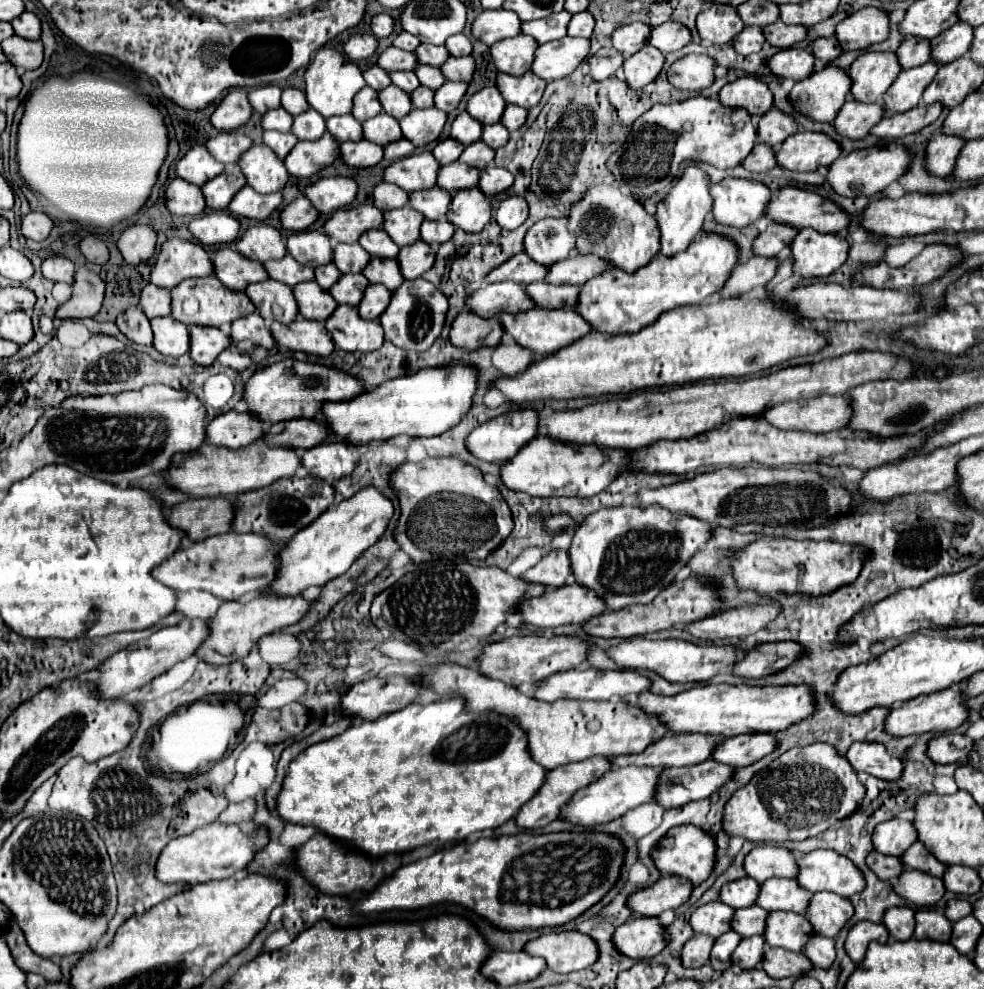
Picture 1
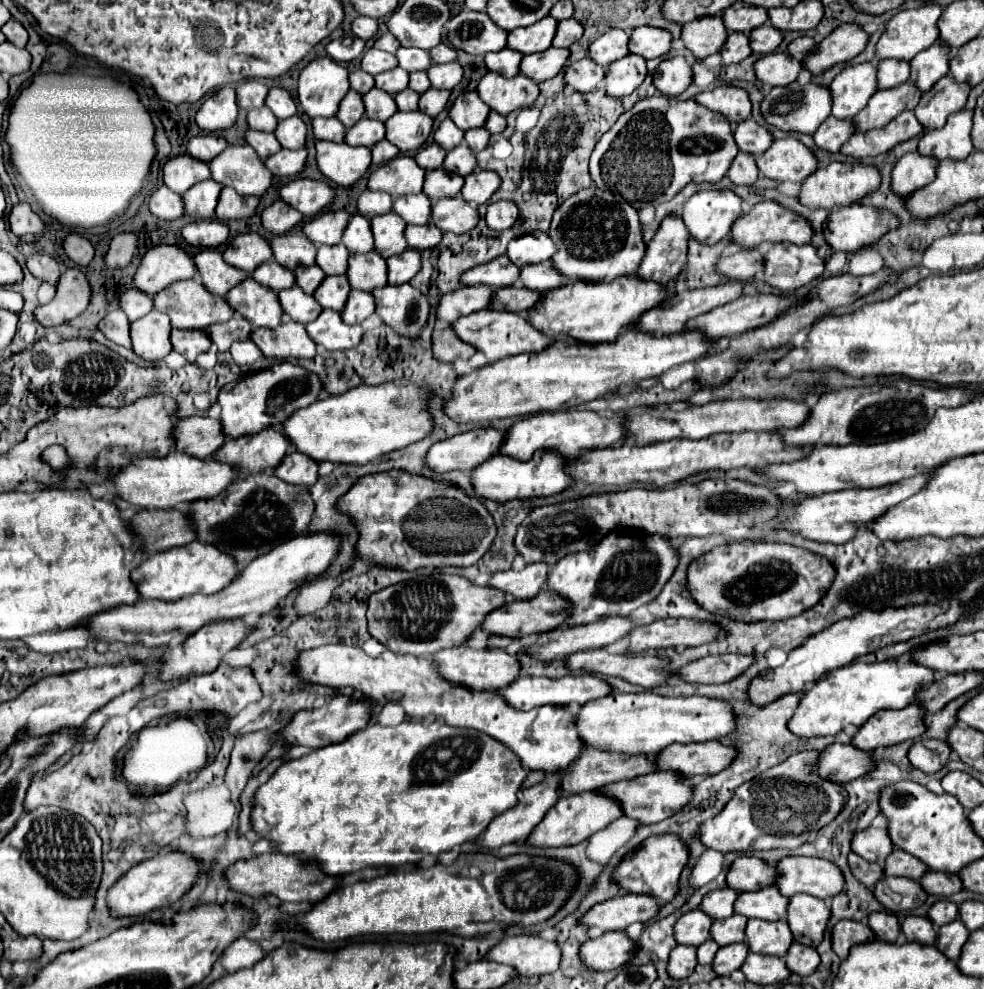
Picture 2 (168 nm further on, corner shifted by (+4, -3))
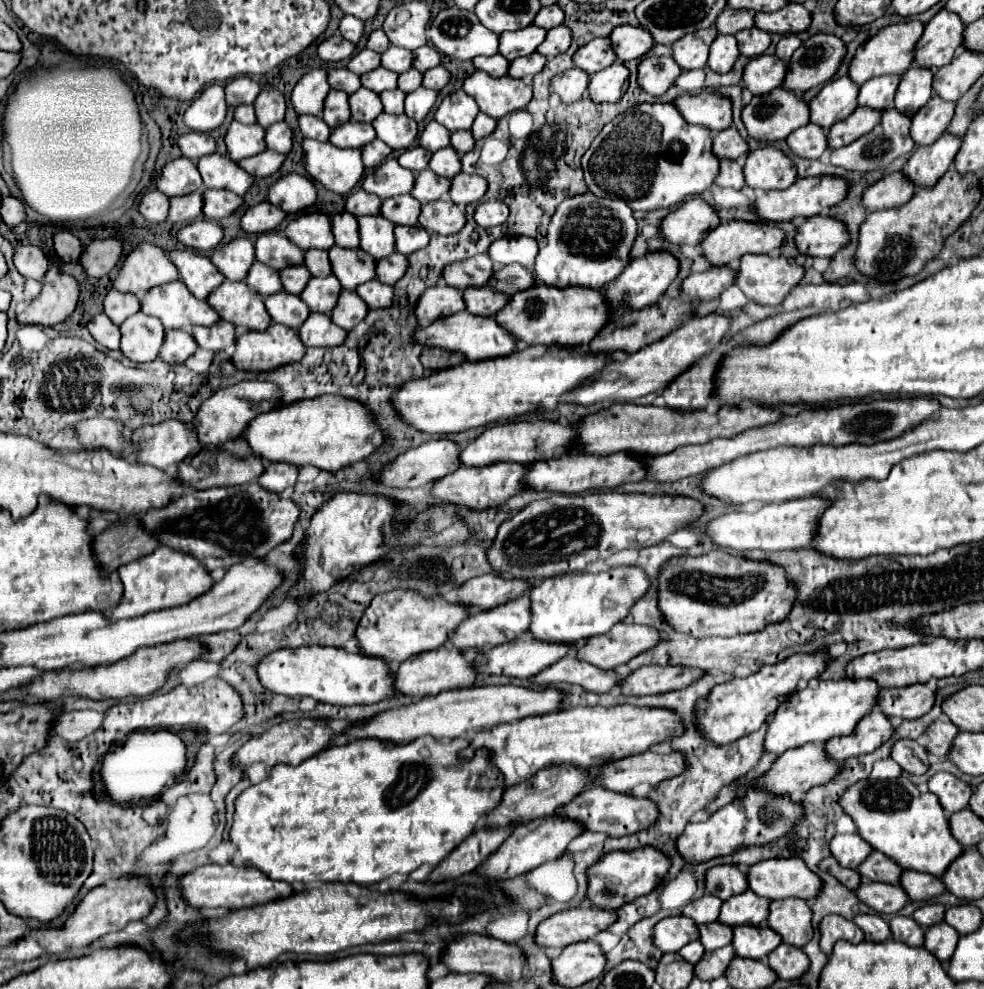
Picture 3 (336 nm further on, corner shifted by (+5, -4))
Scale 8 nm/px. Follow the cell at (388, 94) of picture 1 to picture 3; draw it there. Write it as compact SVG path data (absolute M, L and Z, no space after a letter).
M359 88L349 96L349 108L351 108L351 118L357 122L373 122L381 112L383 104L379 94L371 92L369 88Z

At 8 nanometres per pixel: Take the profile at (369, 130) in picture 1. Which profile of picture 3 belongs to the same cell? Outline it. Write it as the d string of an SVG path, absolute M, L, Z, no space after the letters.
M349 120L347 124L335 126L335 130L331 130L329 136L329 142L337 148L363 148L371 140L375 140L373 126L357 120Z

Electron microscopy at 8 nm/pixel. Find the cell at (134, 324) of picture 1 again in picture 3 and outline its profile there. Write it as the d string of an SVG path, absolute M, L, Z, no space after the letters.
M97 314L95 318L91 318L89 324L87 324L87 328L89 328L91 336L101 346L105 346L109 350L119 350L119 338L121 338L119 326L115 326L105 314Z

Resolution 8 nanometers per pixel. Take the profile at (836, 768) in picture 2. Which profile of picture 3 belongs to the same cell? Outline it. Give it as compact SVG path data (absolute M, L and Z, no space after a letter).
M805 744L799 748L791 748L785 754L781 754L769 768L769 772L765 772L763 776L759 776L753 784L749 784L747 788L761 788L767 790L775 796L791 796L791 798L801 798L809 788L817 786L817 784L825 784L827 780L831 780L835 774L839 772L839 764L831 762L829 756L825 754L821 744Z

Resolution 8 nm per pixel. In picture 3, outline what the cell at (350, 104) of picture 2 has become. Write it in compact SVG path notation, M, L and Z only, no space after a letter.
M331 90L327 94L327 102L323 102L323 112L321 118L325 120L325 124L329 128L335 128L337 124L343 124L351 118L349 112L349 102L347 102L347 94L339 92L339 90Z

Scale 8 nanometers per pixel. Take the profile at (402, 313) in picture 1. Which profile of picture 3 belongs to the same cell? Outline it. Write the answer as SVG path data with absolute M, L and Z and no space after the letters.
M369 280L367 284L359 284L359 288L355 290L365 304L375 310L375 308L387 308L393 302L393 286L387 286L379 280Z

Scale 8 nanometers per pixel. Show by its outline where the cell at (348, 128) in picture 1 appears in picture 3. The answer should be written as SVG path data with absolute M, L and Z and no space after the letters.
M309 114L299 116L299 128L303 138L313 138L319 142L325 142L331 134L331 128L319 116L309 116Z

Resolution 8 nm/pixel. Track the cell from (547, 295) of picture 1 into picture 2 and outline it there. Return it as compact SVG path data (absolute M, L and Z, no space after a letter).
M522 285L502 287L494 295L492 309L496 309L496 311L512 311L512 313L526 313L532 307L536 307L536 303L540 301L540 295L542 293L528 291Z

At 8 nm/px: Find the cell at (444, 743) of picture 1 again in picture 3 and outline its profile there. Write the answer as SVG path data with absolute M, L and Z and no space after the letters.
M423 736L419 740L413 740L411 744L405 744L405 746L389 746L389 744L381 744L379 740L355 740L355 742L347 742L343 746L327 748L327 750L319 752L317 756L307 758L299 766L287 766L287 764L273 766L267 780L255 784L255 786L249 786L235 800L235 814L233 814L233 826L229 830L229 840L239 848L239 858L235 852L231 856L231 864L237 866L237 862L239 862L243 866L257 868L265 876L269 876L271 880L281 880L291 886L307 884L307 882L315 882L315 880L353 882L359 886L371 886L371 884L377 884L377 882L389 878L391 874L405 874L407 876L423 864L437 866L443 860L443 856L447 856L447 852L451 852L455 846L459 846L477 826L481 826L481 822L485 820L485 814L499 804L503 790L505 790L499 770L495 770L491 766L491 760L487 760L485 750L483 752L479 750L475 754L475 758L469 762L461 762L461 760L457 760L457 752L461 748L467 748L467 740L463 740L463 738L439 742L439 740L433 740L431 736Z

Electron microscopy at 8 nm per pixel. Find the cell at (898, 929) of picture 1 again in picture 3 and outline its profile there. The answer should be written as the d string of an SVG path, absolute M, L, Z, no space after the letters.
M859 914L859 916L853 918L853 922L863 930L867 940L883 942L891 936L891 930L889 930L887 922L877 914Z

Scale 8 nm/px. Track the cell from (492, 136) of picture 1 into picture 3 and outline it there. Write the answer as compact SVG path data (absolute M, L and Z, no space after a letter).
M457 130L457 132L451 132L451 148L455 148L455 152L459 154L465 154L473 148L475 140L471 136L469 130Z

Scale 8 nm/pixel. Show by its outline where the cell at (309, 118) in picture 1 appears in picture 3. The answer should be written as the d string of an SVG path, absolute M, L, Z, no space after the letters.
M277 122L265 130L267 150L287 154L291 150L291 128L285 122Z

